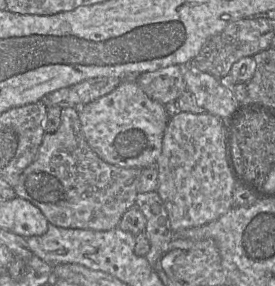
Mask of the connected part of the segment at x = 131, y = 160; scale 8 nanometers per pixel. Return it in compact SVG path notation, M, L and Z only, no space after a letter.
M124 81L109 94L80 106L80 121L90 148L105 162L123 168L155 166L170 120L169 108L148 97L137 81Z

